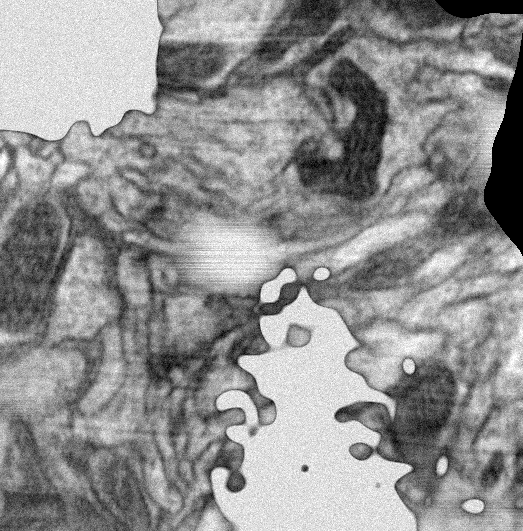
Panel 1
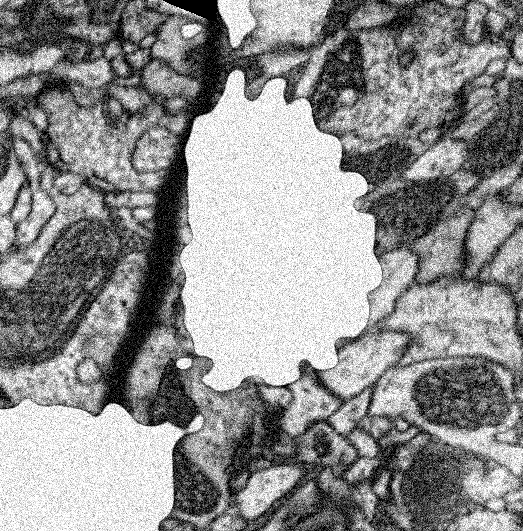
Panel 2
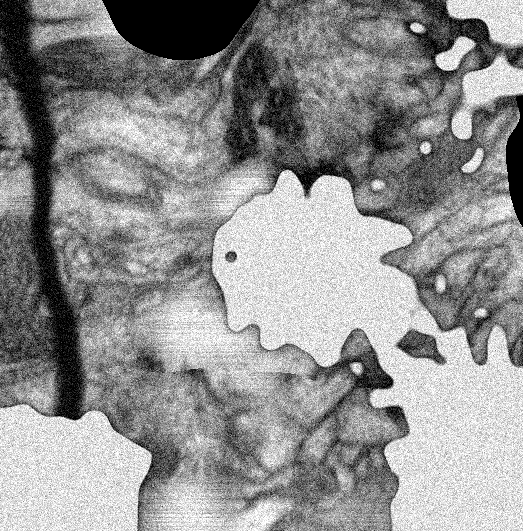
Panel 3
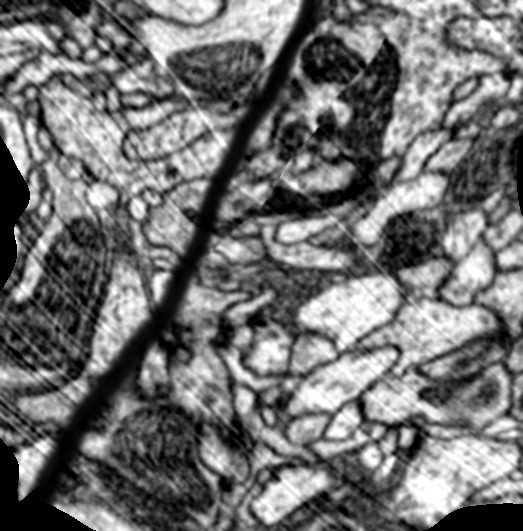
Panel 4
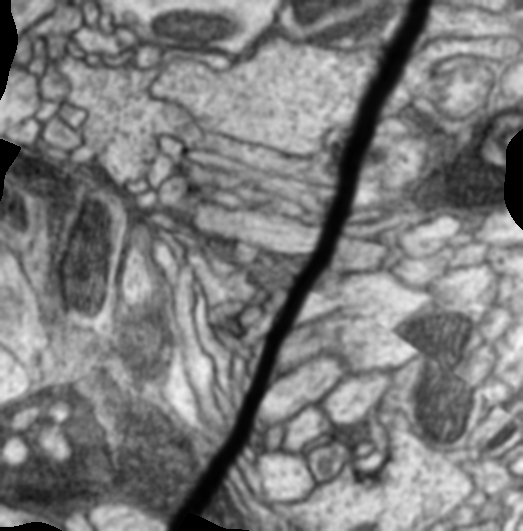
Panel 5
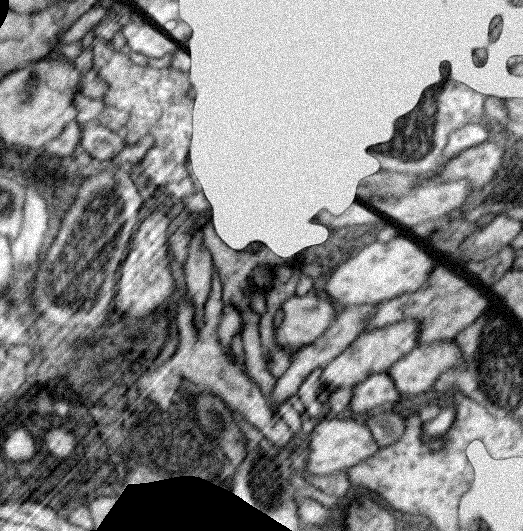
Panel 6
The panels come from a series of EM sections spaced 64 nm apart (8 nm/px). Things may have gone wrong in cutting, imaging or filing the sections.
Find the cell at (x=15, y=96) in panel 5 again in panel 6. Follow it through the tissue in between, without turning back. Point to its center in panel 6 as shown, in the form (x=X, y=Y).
(x=31, y=108)

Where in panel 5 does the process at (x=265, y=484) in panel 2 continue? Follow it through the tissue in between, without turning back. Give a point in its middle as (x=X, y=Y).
(x=286, y=478)

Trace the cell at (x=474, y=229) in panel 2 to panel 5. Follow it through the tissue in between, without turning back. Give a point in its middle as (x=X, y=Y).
(x=413, y=273)

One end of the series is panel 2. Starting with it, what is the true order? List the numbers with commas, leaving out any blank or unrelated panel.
2, 3, 4, 1, 6, 5

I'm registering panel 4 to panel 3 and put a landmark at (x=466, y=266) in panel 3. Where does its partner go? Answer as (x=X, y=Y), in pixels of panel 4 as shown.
(x=522, y=287)

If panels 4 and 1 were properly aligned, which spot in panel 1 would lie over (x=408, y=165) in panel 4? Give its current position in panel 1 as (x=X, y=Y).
(x=398, y=200)

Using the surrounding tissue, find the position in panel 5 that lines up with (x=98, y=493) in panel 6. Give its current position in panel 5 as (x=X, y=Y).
(x=100, y=502)

